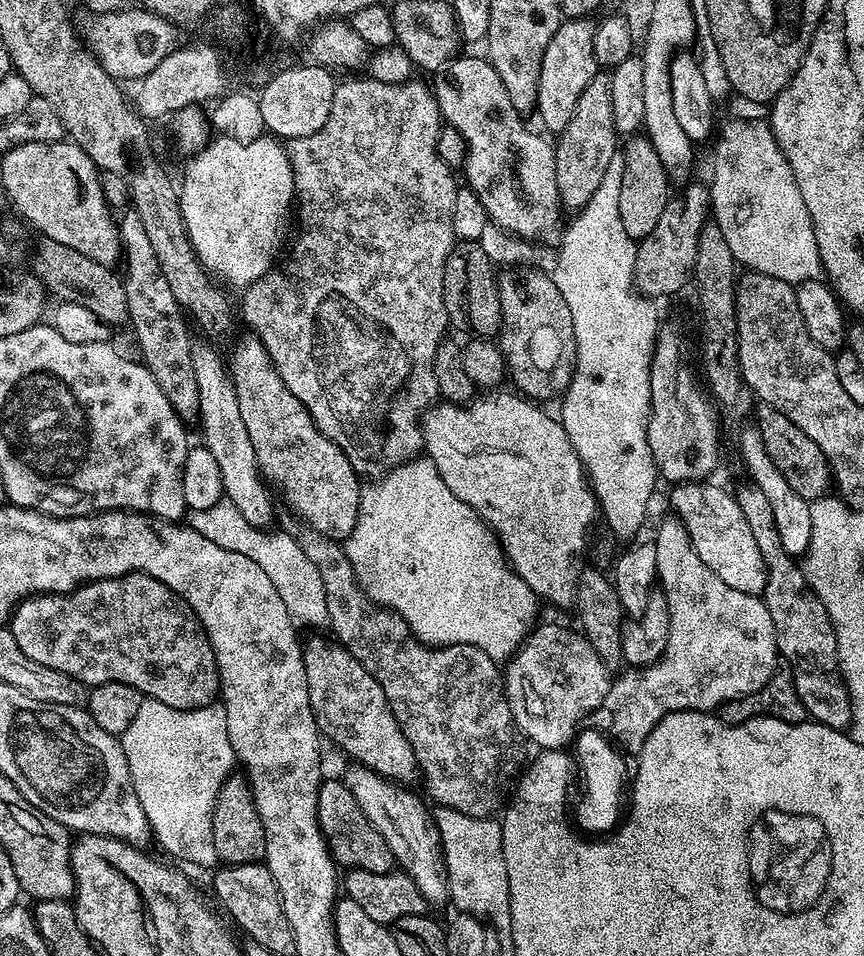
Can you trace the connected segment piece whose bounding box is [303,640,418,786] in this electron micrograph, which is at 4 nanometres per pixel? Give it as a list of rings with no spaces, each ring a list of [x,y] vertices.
[[[312,640],[303,645],[304,665],[306,666],[306,682],[308,683],[308,701],[312,707],[312,713],[316,715],[316,727],[325,737],[328,736],[348,756],[353,756],[355,763],[361,768],[374,770],[380,776],[393,781],[401,786],[411,785],[412,779],[417,779],[418,769],[414,750],[410,750],[410,742],[406,742],[406,734],[398,726],[394,714],[390,710],[390,702],[386,702],[386,694],[382,694],[382,686],[350,654],[341,648],[339,643],[327,644],[324,640]]]

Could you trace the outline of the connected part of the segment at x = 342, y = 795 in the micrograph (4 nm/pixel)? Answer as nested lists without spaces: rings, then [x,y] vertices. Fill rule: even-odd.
[[[325,779],[316,795],[316,818],[320,823],[320,832],[328,844],[328,852],[341,869],[372,871],[376,875],[393,871],[394,857],[388,849],[388,843],[378,834],[378,830],[362,814],[354,794],[345,786],[343,779]]]

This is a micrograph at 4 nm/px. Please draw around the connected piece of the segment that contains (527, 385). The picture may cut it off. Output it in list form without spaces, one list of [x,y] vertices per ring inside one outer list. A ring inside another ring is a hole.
[[[504,270],[498,276],[501,306],[498,347],[504,355],[507,375],[516,383],[519,395],[533,402],[555,401],[567,392],[576,367],[570,306],[566,306],[566,298],[562,298],[547,271],[516,271],[520,270]]]

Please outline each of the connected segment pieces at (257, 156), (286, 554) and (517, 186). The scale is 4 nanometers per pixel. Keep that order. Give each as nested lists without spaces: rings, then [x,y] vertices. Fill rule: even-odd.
[[[268,134],[252,141],[217,135],[189,160],[192,161],[184,168],[184,181],[178,184],[178,203],[192,253],[209,277],[225,280],[237,290],[248,288],[273,268],[280,247],[282,252],[289,239],[288,215],[294,212],[296,187],[285,145]]]
[[[227,498],[210,506],[210,510],[192,512],[190,527],[198,534],[202,534],[202,538],[210,538],[210,542],[222,546],[222,550],[234,550],[234,554],[246,554],[246,558],[258,562],[258,566],[266,570],[270,582],[274,582],[274,590],[278,590],[282,602],[286,602],[286,610],[297,625],[327,625],[326,590],[322,590],[322,578],[314,562],[310,562],[306,554],[302,554],[302,546],[298,546],[294,538],[290,538],[285,532],[265,530],[246,522],[246,518],[242,518],[240,511]]]
[[[457,55],[435,77],[435,80],[434,95],[440,107],[443,123],[456,130],[464,139],[465,156],[462,172],[468,179],[465,180],[467,187],[471,188],[478,202],[484,207],[489,221],[522,240],[535,242],[535,240],[550,239],[555,234],[556,227],[558,227],[557,232],[561,227],[560,212],[562,213],[556,181],[555,147],[549,141],[547,144],[543,140],[545,137],[539,131],[531,132],[524,125],[525,117],[515,110],[505,87],[502,86],[501,79],[498,78],[497,71],[483,55]]]

